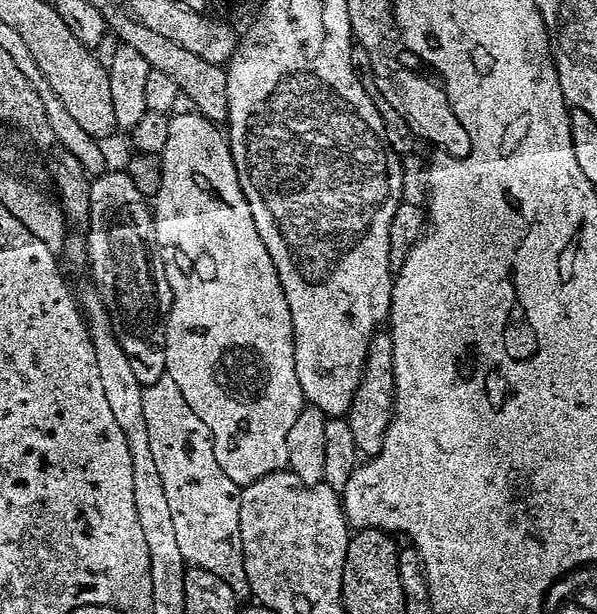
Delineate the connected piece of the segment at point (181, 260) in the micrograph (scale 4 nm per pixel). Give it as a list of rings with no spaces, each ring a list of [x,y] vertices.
[[[197,110],[190,111],[176,111],[169,119],[169,138],[165,138],[165,146],[161,153],[163,165],[159,168],[159,189],[155,192],[155,204],[153,200],[155,243],[158,245],[159,257],[171,291],[171,312],[167,315],[165,334],[166,375],[171,376],[173,382],[177,382],[177,390],[181,390],[185,402],[189,402],[189,410],[193,410],[193,414],[197,414],[197,418],[201,418],[201,422],[209,426],[213,438],[213,454],[217,454],[217,466],[221,466],[221,470],[225,470],[225,474],[229,474],[229,478],[233,478],[235,484],[242,486],[251,484],[265,474],[281,472],[287,468],[289,429],[292,428],[293,422],[297,422],[297,414],[301,414],[305,401],[301,382],[297,382],[295,339],[289,302],[285,302],[285,290],[281,286],[281,278],[277,278],[273,258],[269,258],[269,250],[265,250],[265,242],[261,242],[257,226],[253,226],[253,214],[249,210],[249,202],[241,190],[241,182],[233,166],[231,145],[224,129],[216,121],[207,120]]]

